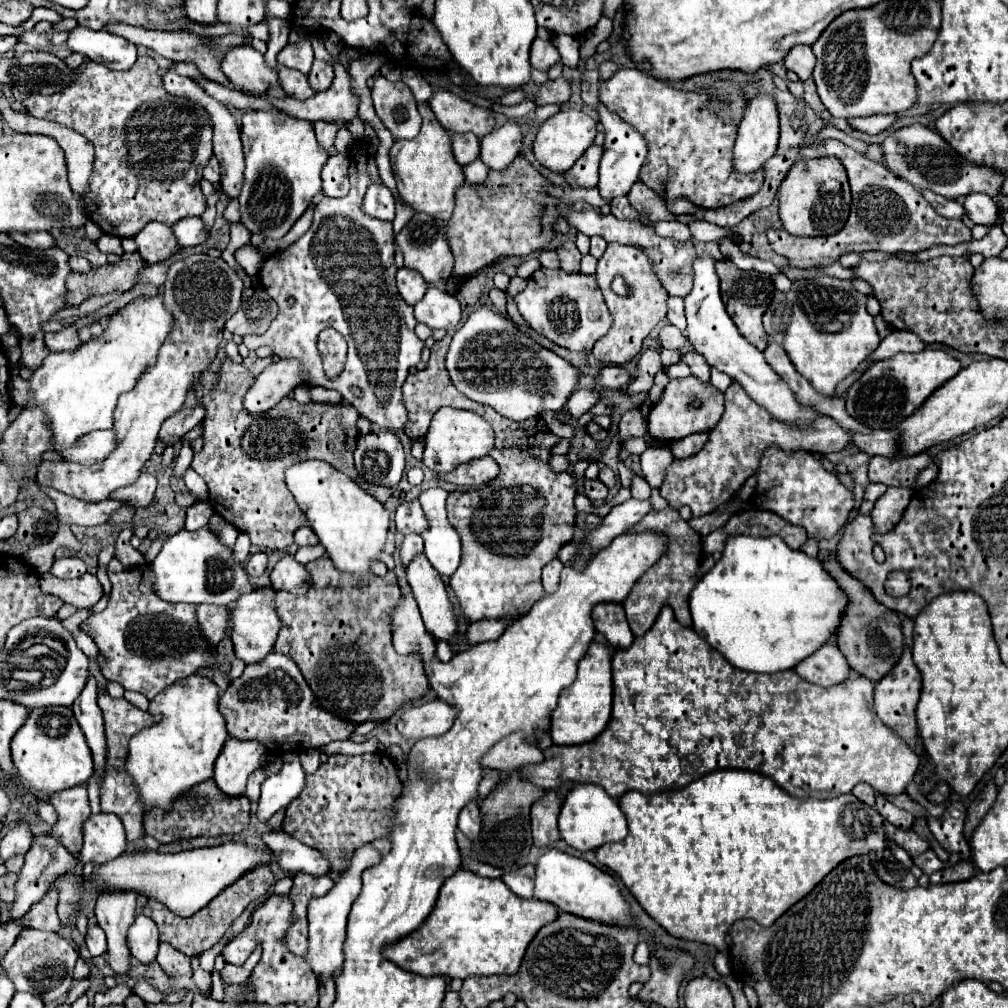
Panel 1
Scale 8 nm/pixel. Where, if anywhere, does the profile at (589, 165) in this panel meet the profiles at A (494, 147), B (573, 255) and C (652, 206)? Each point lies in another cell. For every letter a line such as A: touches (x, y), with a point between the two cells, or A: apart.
A: apart
B: apart
C: apart

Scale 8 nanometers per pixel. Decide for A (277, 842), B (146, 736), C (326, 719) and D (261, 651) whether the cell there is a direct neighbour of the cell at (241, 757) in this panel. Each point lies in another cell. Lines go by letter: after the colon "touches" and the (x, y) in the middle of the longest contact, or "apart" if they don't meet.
A: apart
B: touches (217, 757)
C: touches (252, 739)
D: apart

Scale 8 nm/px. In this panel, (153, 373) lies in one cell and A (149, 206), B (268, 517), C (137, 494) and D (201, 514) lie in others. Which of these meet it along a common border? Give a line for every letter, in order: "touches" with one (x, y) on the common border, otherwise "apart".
A: apart
B: touches (198, 378)
C: touches (129, 484)
D: apart

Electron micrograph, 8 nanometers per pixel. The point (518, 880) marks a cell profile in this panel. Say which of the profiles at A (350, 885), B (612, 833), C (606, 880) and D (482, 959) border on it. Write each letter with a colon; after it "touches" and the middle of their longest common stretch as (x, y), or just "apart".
A: apart
B: apart
C: touches (533, 881)
D: touches (513, 891)

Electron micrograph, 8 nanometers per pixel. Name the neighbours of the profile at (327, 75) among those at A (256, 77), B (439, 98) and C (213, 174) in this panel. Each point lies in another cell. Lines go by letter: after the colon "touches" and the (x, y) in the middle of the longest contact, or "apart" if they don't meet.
A: apart
B: apart
C: apart

